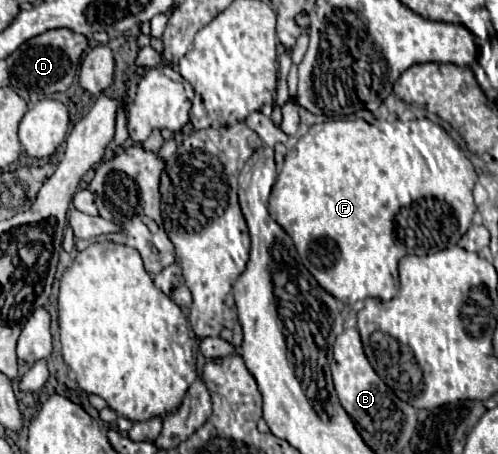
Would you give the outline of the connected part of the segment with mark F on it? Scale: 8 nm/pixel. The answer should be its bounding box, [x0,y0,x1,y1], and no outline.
[268,94,476,305]

